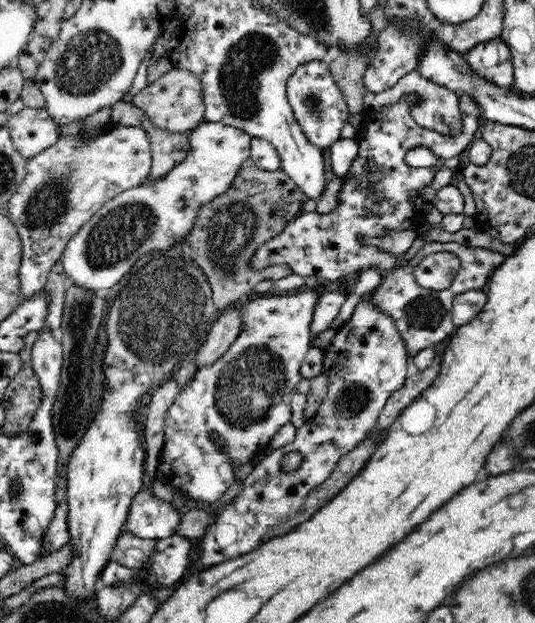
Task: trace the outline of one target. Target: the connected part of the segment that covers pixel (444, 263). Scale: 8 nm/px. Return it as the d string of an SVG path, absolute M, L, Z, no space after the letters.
M445 251L430 253L415 266L415 280L420 287L443 291L451 286L459 268L460 259L455 254Z

